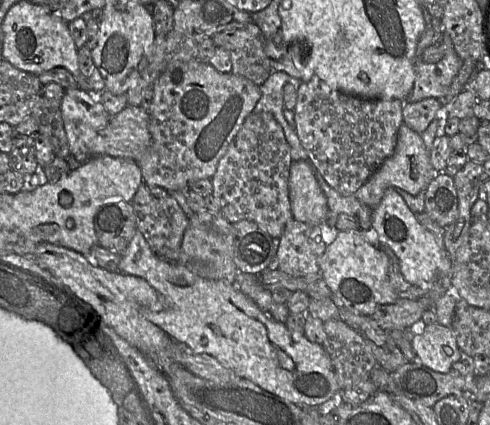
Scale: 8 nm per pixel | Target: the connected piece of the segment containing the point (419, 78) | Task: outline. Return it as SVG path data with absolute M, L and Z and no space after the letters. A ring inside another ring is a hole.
M444 31L444 56L437 63L426 63L415 54L415 82L405 102L417 102L426 98L445 96L458 74L463 60L457 55L450 36Z

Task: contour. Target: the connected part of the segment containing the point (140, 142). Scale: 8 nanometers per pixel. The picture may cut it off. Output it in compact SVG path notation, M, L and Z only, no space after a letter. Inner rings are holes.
M127 106L120 113L112 116L104 130L104 155L129 158L137 161L151 142L149 131L150 116L142 106Z

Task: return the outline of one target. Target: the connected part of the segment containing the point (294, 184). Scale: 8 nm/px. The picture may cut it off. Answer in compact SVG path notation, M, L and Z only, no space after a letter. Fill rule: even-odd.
M308 160L292 161L289 197L294 219L309 225L320 225L327 220L327 198Z

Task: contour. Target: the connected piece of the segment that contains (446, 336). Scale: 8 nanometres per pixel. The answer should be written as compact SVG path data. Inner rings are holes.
M438 322L412 335L411 343L417 360L436 372L448 373L460 358L460 349L450 327Z

